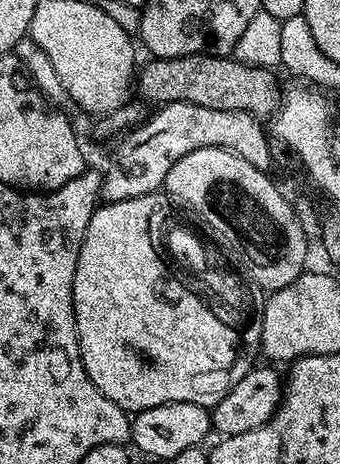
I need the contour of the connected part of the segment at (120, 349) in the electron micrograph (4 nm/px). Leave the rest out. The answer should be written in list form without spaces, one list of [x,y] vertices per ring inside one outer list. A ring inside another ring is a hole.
[[[129,198],[121,202],[103,202],[89,218],[77,270],[73,278],[73,311],[79,339],[79,353],[85,370],[105,394],[128,414],[144,412],[153,406],[173,402],[193,402],[208,410],[215,407],[252,368],[247,361],[243,340],[235,337],[231,328],[223,328],[207,308],[199,305],[195,296],[187,296],[175,280],[167,280],[151,244],[147,244],[147,212],[151,200]]]

